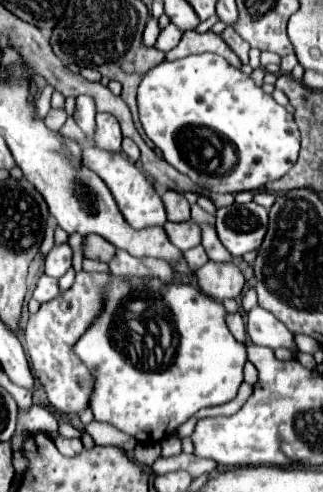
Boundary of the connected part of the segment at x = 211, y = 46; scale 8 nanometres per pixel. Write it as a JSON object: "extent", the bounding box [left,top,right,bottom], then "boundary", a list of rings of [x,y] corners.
{"extent":[165,31,241,69],"boundary":[[[197,31],[183,33],[181,43],[175,49],[171,49],[165,57],[167,59],[181,59],[181,57],[187,57],[193,53],[215,53],[215,55],[225,57],[233,67],[237,67],[237,69],[241,67],[239,57],[225,45],[225,41],[219,35],[215,35],[211,31],[207,31],[207,33],[197,33]]]}

